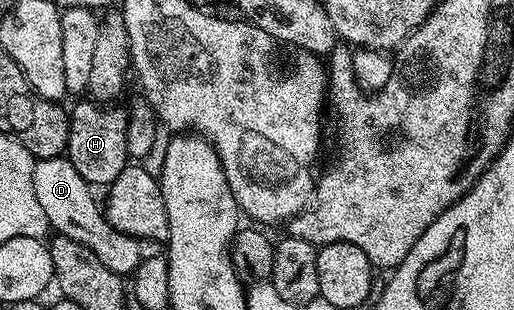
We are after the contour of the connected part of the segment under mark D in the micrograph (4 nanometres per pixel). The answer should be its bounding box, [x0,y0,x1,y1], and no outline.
[32,155,140,275]

